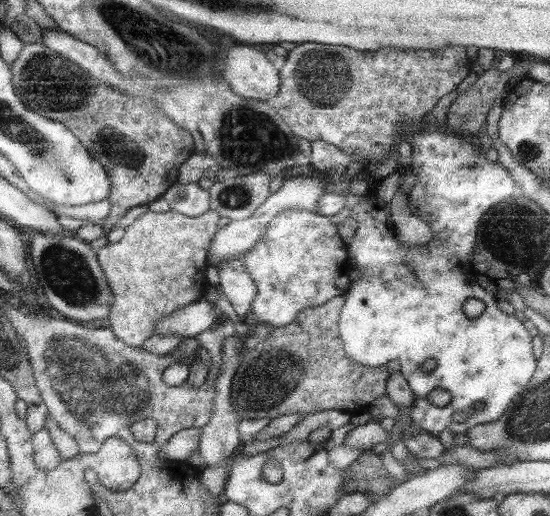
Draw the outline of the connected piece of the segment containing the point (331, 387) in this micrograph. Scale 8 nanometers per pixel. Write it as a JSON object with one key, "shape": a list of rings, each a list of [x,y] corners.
{"shape":[[[340,295],[320,306],[302,309],[292,322],[275,327],[268,338],[255,338],[249,351],[241,355],[231,384],[232,408],[240,419],[266,418],[267,414],[272,421],[288,414],[301,414],[304,417],[324,410],[357,413],[366,411],[367,406],[376,398],[385,396],[390,369],[385,365],[362,366],[346,356],[338,334],[339,314],[344,301],[345,295]]]}

